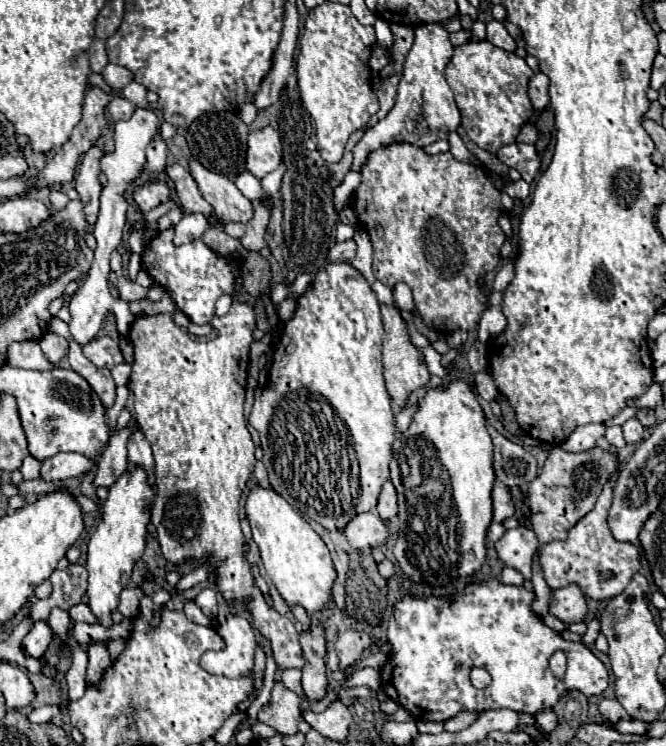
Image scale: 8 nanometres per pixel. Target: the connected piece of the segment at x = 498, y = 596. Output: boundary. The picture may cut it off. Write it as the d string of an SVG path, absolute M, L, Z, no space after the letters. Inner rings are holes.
M491 578L485 584L471 584L457 598L411 598L405 596L393 610L389 620L387 638L393 644L393 652L381 670L381 688L385 694L407 708L415 720L437 720L445 722L461 710L497 710L509 708L515 712L537 714L545 708L553 708L559 698L569 690L579 690L585 696L597 696L607 688L607 668L603 662L591 654L581 642L567 642L561 634L553 632L543 624L539 616L533 614L531 602L535 594L525 588L505 586ZM563 650L567 654L567 672L563 680L557 680L549 670L549 658L553 652ZM473 666L485 668L491 674L491 684L477 690L469 682L469 670Z

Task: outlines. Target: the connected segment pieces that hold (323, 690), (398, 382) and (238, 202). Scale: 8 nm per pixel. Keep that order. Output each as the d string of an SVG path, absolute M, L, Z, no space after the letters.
M317 624L299 636L303 648L303 678L301 686L307 700L323 700L327 696L327 668L325 668L325 638Z
M381 306L381 314L383 314L383 324L385 324L385 336L383 336L383 376L385 376L385 386L387 392L391 396L391 400L397 406L405 406L409 394L421 386L425 386L429 382L429 370L425 364L423 354L411 344L409 334L407 334L407 326L399 314L397 308L393 306Z
M191 160L189 170L199 186L201 196L213 206L217 218L227 222L243 222L243 224L253 218L251 200L245 198L229 178L209 172L197 160Z

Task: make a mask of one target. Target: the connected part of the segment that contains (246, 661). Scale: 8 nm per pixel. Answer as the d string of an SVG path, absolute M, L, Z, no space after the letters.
M231 614L217 628L219 636L225 640L225 648L219 652L205 652L201 666L209 674L221 674L227 678L249 676L255 662L257 636L247 618Z

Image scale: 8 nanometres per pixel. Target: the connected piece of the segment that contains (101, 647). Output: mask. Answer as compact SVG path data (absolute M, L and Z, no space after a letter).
M103 642L101 644L91 644L87 654L89 654L89 666L87 666L85 682L99 682L99 674L103 674L103 670L107 670L107 666L111 666L107 646Z

